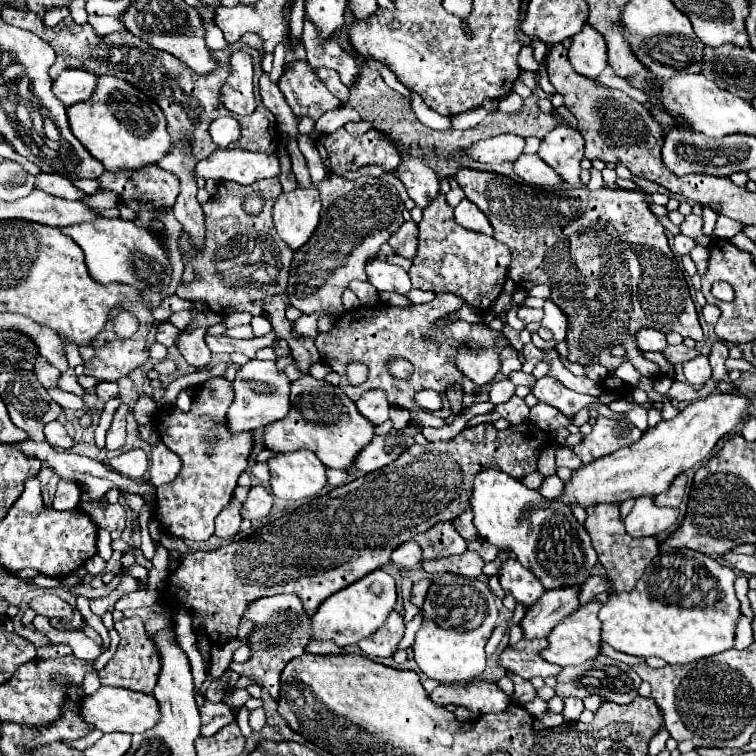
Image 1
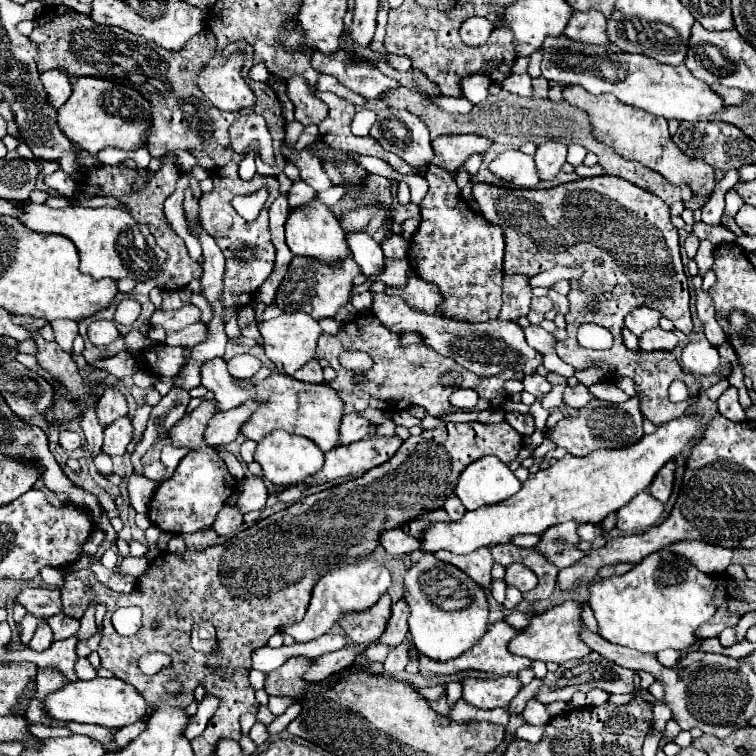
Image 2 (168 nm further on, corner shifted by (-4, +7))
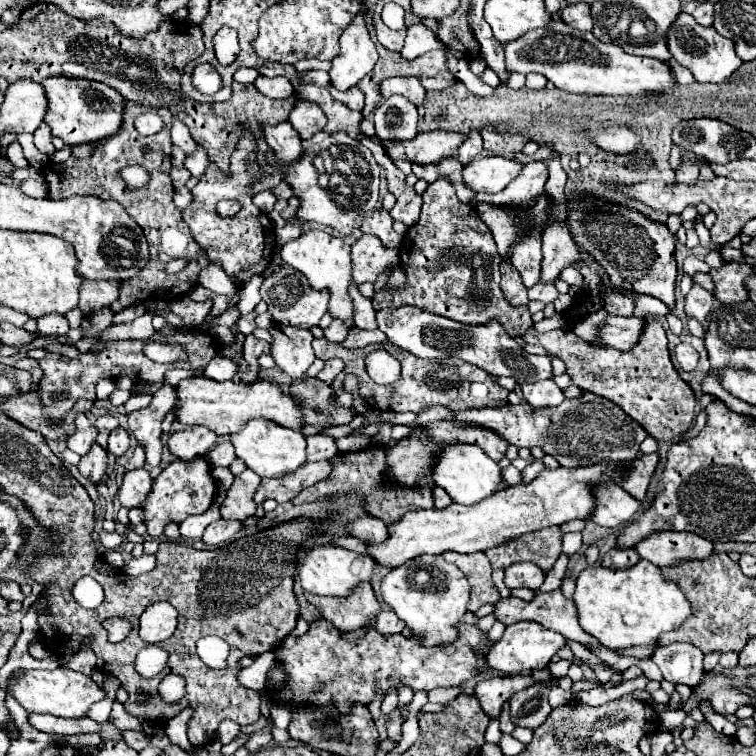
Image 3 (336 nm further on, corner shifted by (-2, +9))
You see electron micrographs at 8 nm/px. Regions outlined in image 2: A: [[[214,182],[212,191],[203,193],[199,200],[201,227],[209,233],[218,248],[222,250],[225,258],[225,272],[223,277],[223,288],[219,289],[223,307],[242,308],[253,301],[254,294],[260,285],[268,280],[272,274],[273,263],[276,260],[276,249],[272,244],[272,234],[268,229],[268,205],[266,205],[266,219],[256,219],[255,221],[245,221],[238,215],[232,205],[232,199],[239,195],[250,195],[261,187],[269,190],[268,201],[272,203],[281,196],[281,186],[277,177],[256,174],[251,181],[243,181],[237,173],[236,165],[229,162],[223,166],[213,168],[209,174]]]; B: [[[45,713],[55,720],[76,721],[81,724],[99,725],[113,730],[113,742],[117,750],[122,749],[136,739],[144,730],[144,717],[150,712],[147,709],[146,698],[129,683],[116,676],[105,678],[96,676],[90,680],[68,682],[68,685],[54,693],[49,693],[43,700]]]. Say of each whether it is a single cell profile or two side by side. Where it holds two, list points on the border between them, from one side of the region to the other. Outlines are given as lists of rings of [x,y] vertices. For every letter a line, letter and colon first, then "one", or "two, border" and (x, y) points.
A: one
B: two, border (141, 722), (133, 722), (118, 727), (114, 731)

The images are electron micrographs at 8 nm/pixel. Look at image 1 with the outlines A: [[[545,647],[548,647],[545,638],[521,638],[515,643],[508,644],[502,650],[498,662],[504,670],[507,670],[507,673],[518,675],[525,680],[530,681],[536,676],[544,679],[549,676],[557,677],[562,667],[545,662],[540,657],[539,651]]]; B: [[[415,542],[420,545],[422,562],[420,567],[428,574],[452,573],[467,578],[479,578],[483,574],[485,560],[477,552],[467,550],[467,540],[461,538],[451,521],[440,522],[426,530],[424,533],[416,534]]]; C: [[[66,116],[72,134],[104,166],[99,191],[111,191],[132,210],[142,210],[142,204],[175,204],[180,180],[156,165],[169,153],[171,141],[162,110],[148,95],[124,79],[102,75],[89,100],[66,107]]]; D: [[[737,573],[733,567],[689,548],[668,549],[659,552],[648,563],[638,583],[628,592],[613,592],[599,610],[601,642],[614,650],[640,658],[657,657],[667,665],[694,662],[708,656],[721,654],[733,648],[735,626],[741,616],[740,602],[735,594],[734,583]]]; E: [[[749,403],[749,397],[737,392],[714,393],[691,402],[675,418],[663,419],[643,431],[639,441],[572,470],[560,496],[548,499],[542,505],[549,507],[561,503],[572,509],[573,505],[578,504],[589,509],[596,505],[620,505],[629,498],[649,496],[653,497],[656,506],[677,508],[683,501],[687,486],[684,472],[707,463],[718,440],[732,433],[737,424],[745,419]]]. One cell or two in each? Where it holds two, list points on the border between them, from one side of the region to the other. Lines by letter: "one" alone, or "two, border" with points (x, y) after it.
A: one
B: two, border (466, 550), (459, 554), (436, 559), (425, 559), (423, 561)
C: two, border (155, 165), (152, 163), (144, 165), (140, 169), (105, 171)
D: one
E: two, border (683, 473), (681, 472), (665, 490), (653, 497)

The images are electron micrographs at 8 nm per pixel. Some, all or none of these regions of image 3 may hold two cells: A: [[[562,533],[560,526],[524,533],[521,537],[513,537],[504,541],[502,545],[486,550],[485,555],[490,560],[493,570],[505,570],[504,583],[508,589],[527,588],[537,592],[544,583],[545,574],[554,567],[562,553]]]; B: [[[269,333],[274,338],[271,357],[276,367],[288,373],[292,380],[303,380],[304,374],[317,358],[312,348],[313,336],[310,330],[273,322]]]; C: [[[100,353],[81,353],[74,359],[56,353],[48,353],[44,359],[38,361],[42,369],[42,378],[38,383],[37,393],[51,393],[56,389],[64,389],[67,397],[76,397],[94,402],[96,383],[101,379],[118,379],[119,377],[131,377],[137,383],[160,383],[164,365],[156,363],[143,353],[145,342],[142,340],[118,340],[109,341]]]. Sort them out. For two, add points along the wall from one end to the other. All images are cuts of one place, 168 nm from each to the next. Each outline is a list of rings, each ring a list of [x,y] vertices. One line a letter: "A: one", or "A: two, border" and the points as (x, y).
A: two, border (504, 569), (513, 562), (528, 561), (533, 562), (545, 573)
B: one
C: one

